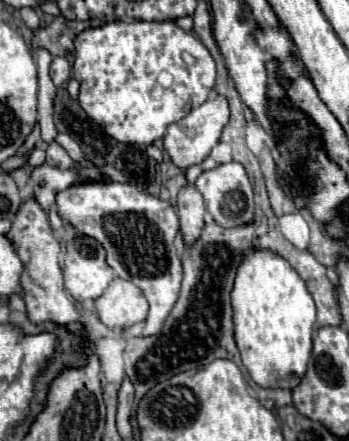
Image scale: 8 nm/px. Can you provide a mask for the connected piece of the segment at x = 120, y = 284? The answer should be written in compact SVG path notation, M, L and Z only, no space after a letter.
M115 277L107 291L95 301L99 319L111 329L131 327L147 317L149 303L143 291L127 279Z

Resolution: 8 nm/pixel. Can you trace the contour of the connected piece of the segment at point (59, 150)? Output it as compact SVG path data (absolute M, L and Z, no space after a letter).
M51 143L47 147L47 165L59 167L59 169L69 169L73 165L73 159L67 155L67 151L59 143Z

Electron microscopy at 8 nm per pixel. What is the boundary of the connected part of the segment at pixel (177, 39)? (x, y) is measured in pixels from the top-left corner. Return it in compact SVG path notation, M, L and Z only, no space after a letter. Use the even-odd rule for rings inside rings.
M111 21L101 27L81 31L75 41L73 77L81 85L79 105L83 111L113 139L133 145L151 145L161 139L167 125L179 121L193 107L207 101L215 85L215 61L207 47L189 31L177 27L175 21ZM161 73L169 75L167 87L161 85Z

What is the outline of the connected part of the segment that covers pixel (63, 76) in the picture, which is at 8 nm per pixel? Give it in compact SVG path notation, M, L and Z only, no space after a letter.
M55 57L53 63L51 63L51 79L53 79L53 85L59 89L61 85L65 85L69 81L69 75L71 75L69 61L65 57Z

